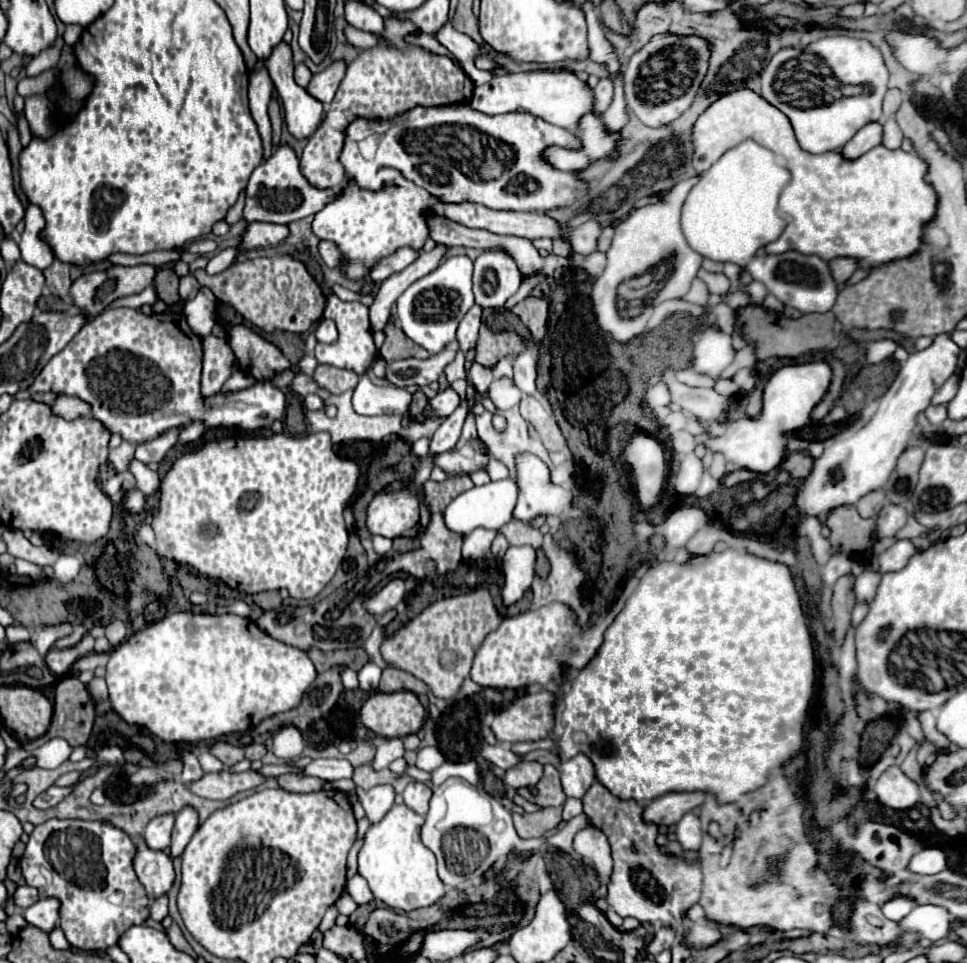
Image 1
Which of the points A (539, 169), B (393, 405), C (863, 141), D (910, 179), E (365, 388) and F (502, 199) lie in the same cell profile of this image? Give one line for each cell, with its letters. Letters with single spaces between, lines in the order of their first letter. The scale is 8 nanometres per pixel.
A F
B E
C
D

